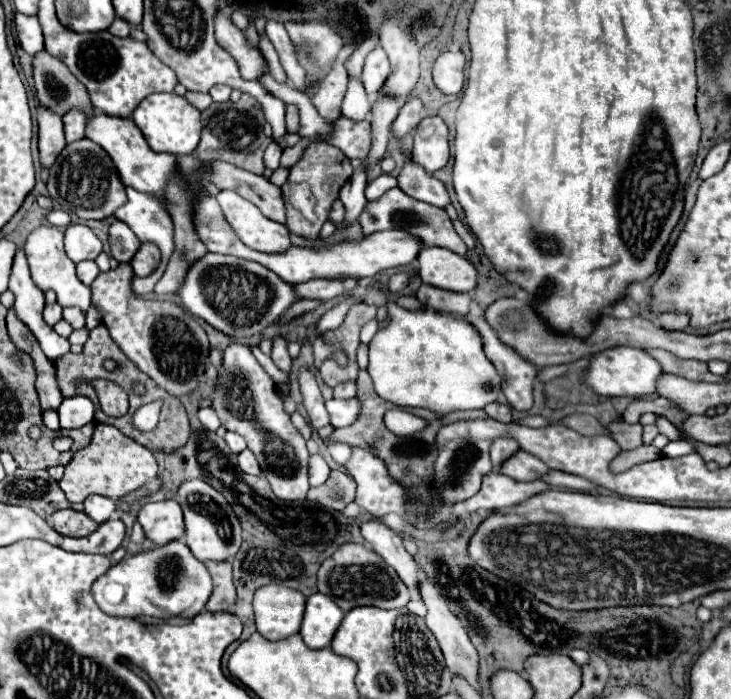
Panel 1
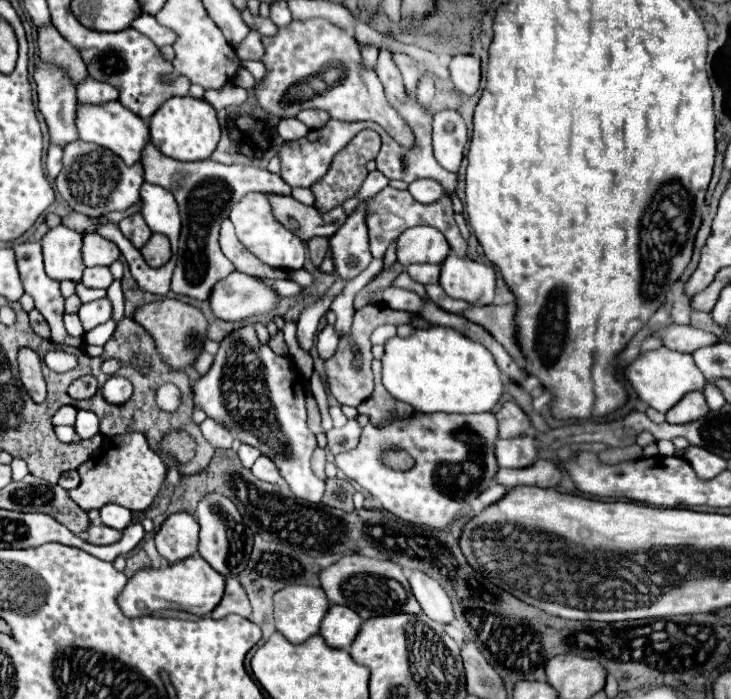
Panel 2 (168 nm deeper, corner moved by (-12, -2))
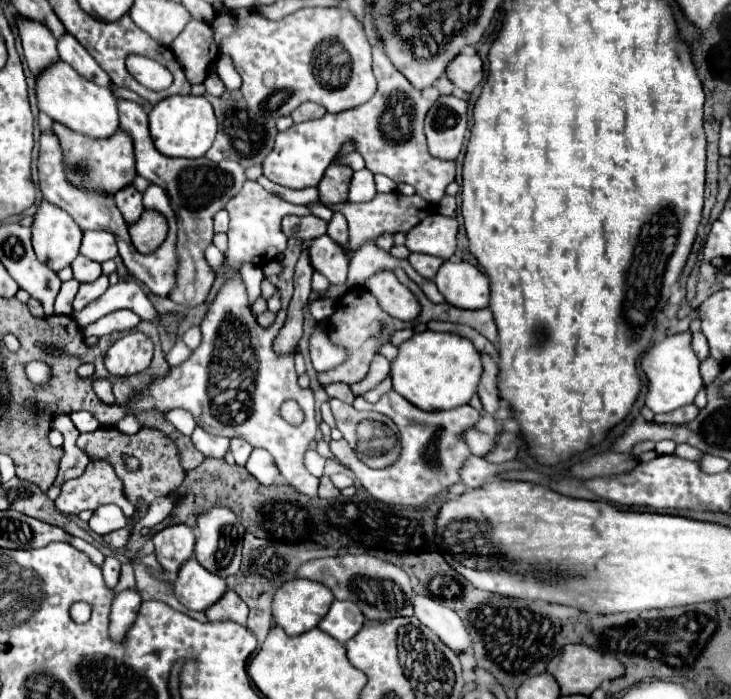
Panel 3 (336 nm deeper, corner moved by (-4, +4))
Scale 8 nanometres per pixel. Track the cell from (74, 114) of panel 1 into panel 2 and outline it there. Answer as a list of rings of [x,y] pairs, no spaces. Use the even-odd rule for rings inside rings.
[[[90,76],[78,86],[78,104],[106,104],[118,98],[116,88],[106,82],[92,80]]]

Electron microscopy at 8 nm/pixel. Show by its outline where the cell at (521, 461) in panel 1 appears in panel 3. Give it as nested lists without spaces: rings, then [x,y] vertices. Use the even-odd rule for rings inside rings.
[[[484,414],[468,432],[464,434],[464,440],[468,442],[468,448],[476,456],[484,456],[492,450],[492,444],[498,436],[498,426],[496,420],[490,414]]]

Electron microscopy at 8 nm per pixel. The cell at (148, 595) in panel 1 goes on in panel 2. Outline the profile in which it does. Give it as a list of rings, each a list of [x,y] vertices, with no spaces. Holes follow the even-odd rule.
[[[194,554],[188,556],[176,564],[170,564],[166,568],[142,568],[132,578],[128,578],[128,584],[118,594],[118,606],[124,616],[128,618],[140,618],[150,616],[156,610],[200,610],[200,616],[210,614],[216,604],[220,602],[224,594],[224,578],[218,574],[202,556]]]

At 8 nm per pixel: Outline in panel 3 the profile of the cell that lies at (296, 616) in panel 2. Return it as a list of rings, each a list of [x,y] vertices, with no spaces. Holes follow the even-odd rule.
[[[290,580],[274,596],[274,620],[288,636],[300,636],[318,626],[334,602],[332,592],[312,580]]]

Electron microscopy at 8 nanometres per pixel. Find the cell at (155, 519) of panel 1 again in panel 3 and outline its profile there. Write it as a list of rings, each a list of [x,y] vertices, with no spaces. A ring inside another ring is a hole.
[[[182,524],[164,528],[156,536],[152,536],[152,540],[156,544],[156,558],[160,566],[170,574],[176,574],[180,566],[194,554],[194,532],[192,528]]]

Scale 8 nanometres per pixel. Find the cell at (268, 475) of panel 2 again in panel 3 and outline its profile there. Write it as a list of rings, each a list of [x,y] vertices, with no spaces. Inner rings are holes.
[[[254,450],[246,462],[246,470],[264,486],[270,486],[278,478],[278,466],[266,450]]]

